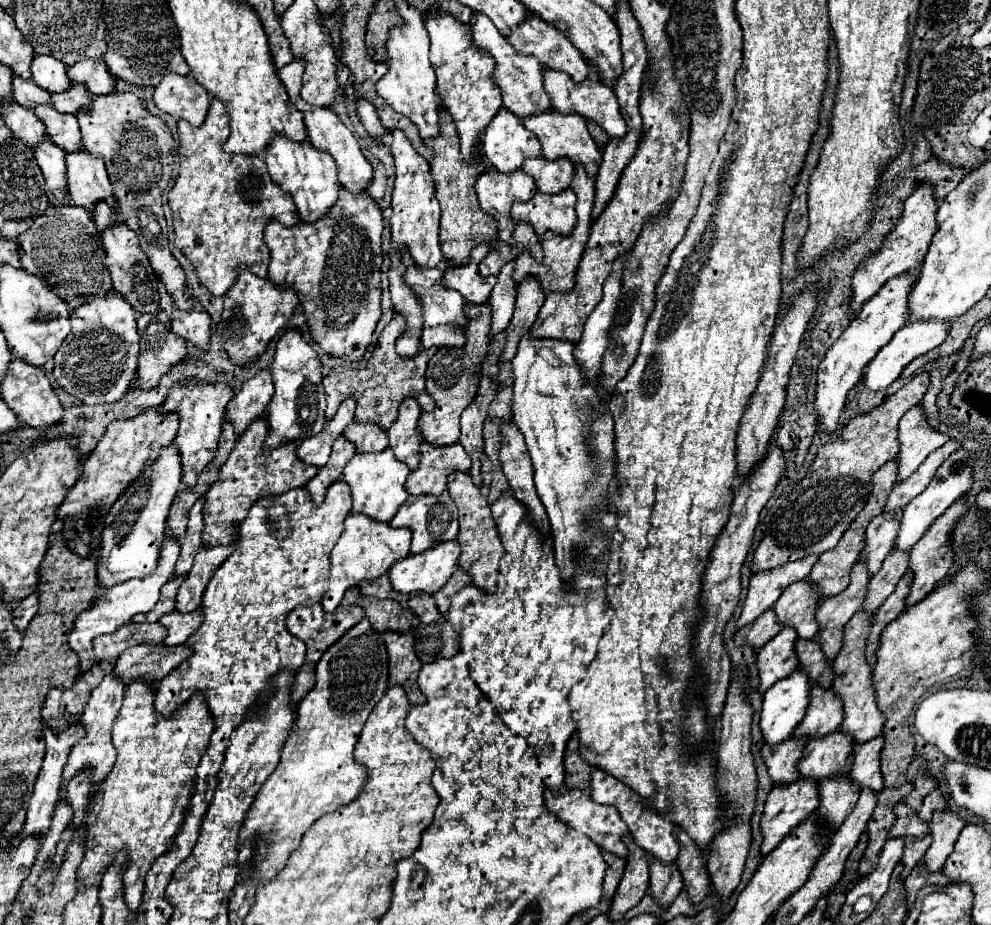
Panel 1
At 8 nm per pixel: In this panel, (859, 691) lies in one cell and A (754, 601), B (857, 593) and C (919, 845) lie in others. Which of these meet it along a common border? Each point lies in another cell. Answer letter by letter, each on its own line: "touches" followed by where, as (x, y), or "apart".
A: apart
B: touches (842, 636)
C: apart

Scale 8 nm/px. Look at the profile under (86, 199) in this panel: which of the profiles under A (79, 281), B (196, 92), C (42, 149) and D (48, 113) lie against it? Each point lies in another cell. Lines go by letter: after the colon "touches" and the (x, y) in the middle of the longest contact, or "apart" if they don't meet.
A: touches (81, 207)
B: apart
C: touches (66, 179)
D: touches (74, 151)

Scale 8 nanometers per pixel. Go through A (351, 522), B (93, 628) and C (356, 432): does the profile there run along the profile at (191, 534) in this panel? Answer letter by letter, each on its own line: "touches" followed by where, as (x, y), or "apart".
A: apart
B: touches (177, 557)
C: apart

